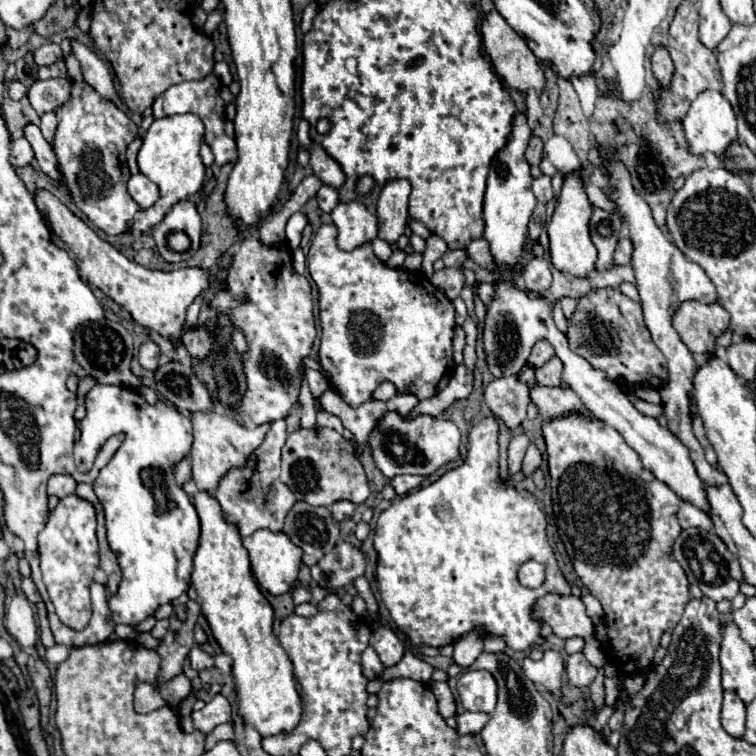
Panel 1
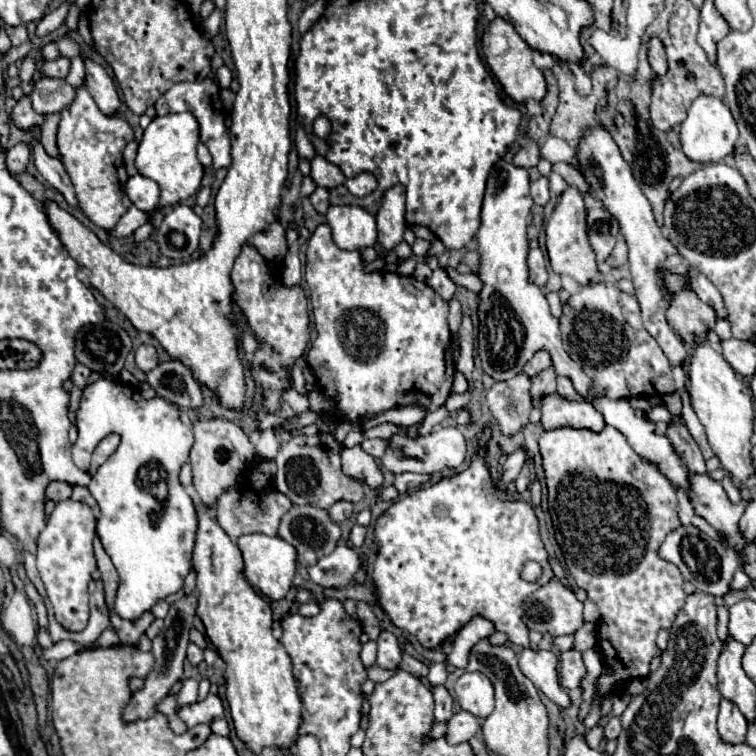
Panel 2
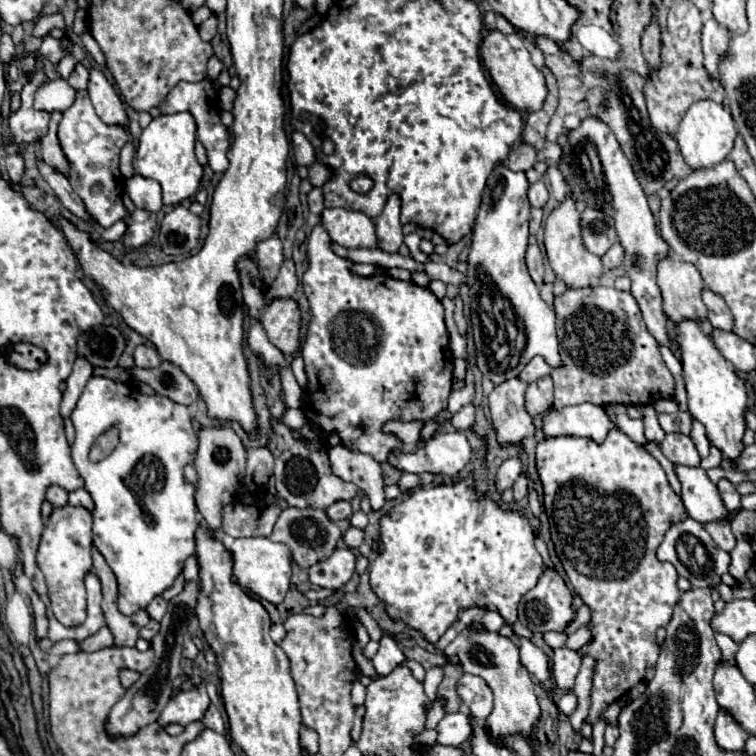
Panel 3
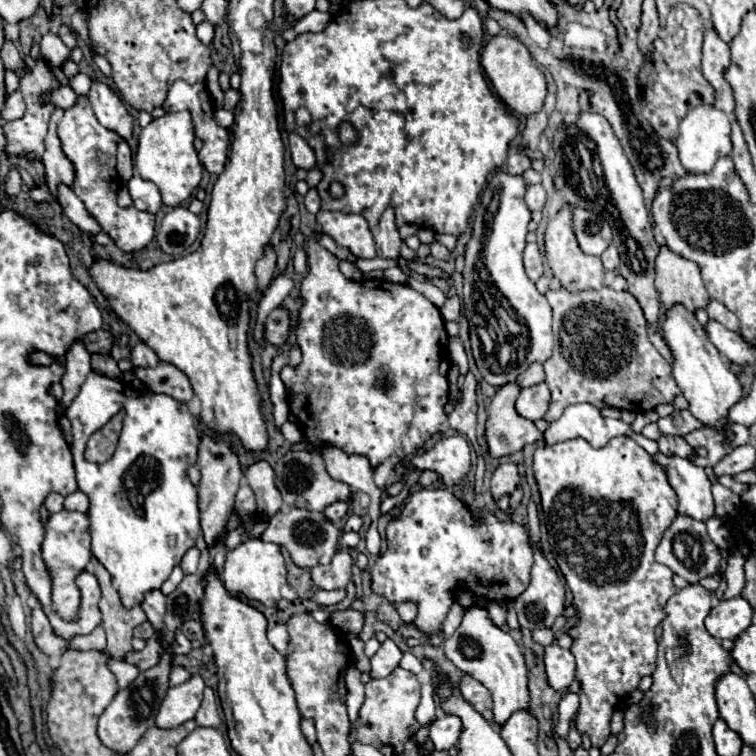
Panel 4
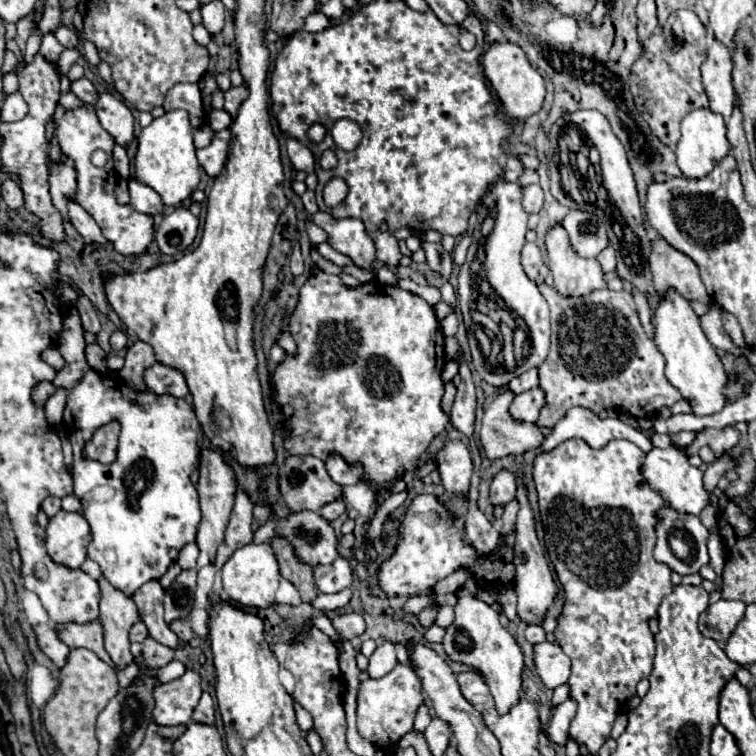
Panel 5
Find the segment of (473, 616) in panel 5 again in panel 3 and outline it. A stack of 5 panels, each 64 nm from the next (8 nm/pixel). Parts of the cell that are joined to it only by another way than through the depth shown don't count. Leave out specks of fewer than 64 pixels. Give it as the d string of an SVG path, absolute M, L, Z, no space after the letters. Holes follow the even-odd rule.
M472 622L444 648L444 654L456 656L464 672L484 678L484 682L492 688L494 710L488 716L486 724L488 728L492 728L492 732L496 732L496 736L500 736L500 740L518 732L522 732L528 738L534 732L534 724L540 718L540 706L534 696L534 684L530 680L530 674L520 664L518 646L510 638L500 636L498 632L490 632L484 626L476 628L476 622ZM484 658L492 660L484 662Z

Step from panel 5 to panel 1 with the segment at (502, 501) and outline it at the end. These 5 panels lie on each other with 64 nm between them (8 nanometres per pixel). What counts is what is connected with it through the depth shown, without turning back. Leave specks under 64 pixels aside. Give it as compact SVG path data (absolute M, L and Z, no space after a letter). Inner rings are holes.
M520 434L510 442L510 448L508 448L508 470L510 470L510 474L516 474L520 470L520 464L522 464L522 458L526 454L528 444L530 442L528 442L526 434Z

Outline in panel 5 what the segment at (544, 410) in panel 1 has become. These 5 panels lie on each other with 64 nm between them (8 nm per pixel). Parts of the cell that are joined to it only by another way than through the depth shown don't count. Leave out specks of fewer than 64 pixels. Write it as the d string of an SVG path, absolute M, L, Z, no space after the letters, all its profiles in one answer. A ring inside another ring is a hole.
M572 408L568 412L568 416L552 428L552 434L544 438L540 450L550 452L558 444L562 444L564 440L570 440L570 438L580 438L592 448L602 448L610 440L616 440L616 438L628 440L644 452L648 452L648 448L652 448L652 442L642 432L630 428L628 424L620 422L618 418L600 420L596 414L588 412L586 408Z

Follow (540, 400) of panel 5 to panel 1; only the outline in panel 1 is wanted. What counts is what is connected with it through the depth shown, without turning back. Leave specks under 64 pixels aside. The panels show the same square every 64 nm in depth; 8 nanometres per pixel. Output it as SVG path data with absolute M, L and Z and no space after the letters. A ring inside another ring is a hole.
M556 356L540 370L536 370L536 384L538 386L560 386L562 378L560 378L560 372L562 372L562 364L560 360L556 360Z

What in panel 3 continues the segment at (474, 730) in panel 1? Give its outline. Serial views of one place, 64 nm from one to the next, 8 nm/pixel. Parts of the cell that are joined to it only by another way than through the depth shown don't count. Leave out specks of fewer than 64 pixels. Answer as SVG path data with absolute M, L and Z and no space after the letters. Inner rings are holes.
M456 712L456 714L446 714L438 726L436 726L438 738L436 742L442 746L460 746L462 742L468 740L468 714L466 712Z

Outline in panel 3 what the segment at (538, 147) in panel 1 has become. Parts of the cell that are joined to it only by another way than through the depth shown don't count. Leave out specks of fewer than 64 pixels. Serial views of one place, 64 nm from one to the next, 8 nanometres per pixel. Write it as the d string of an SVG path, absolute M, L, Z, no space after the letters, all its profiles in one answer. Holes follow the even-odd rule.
M518 144L508 156L508 168L514 172L526 172L536 162L536 150L528 144Z

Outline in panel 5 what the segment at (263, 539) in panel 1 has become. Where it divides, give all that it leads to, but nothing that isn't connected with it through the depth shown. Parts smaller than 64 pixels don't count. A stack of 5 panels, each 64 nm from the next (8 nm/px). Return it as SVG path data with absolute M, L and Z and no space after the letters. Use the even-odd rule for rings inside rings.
M248 544L236 550L222 566L222 584L228 598L246 608L270 608L280 582L280 570L276 556L268 544Z

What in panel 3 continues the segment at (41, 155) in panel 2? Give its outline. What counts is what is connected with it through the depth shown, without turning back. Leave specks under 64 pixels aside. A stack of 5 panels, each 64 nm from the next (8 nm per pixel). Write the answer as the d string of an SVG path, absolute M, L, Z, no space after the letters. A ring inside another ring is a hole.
M40 160L40 164L38 164L38 168L40 168L40 174L44 176L44 180L50 184L50 188L54 190L54 194L58 196L58 200L62 202L62 206L64 206L66 210L70 210L74 216L78 216L80 220L92 222L92 218L88 216L88 212L86 212L86 208L84 208L84 202L82 202L82 200L78 198L78 194L72 190L68 178L66 178L66 176L60 176L60 172L56 172L54 168L48 168L48 164L44 164L42 160Z

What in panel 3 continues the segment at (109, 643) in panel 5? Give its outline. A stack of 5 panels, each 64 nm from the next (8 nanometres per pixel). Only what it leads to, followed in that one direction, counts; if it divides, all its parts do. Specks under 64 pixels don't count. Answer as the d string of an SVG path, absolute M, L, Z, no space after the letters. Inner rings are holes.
M92 550L92 572L100 578L102 582L102 612L106 618L106 626L110 628L112 636L114 636L114 646L134 646L138 640L138 630L148 624L150 616L146 610L138 610L130 616L122 614L116 606L116 576L112 574L112 570L108 568L106 560L100 556L100 552Z

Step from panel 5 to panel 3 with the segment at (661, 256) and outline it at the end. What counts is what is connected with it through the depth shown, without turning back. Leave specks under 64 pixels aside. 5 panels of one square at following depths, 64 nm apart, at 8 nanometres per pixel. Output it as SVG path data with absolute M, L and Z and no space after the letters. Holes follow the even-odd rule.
M666 256L658 262L658 288L662 292L664 314L670 320L688 316L700 322L708 310L702 302L704 282L694 264Z

